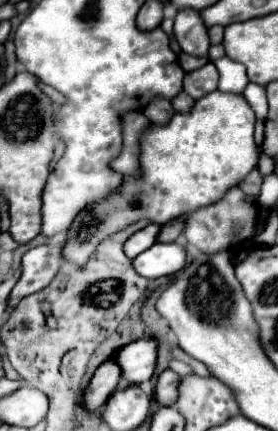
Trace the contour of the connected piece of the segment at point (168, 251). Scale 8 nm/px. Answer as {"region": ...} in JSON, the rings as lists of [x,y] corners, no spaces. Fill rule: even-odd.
{"region":[[[153,244],[133,260],[133,268],[143,278],[175,274],[185,266],[185,248],[179,244]]]}

